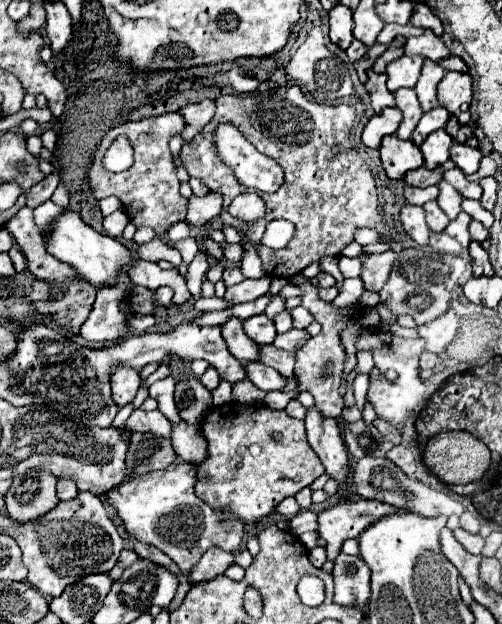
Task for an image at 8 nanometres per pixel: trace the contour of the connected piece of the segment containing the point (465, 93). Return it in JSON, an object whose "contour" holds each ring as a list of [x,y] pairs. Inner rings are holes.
{"contour":[[[447,72],[437,86],[439,104],[445,106],[461,124],[469,122],[471,106],[471,76],[461,72]]]}

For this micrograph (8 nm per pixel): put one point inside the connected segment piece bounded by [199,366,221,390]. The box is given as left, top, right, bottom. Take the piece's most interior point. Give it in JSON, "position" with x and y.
{"position":[211,378]}

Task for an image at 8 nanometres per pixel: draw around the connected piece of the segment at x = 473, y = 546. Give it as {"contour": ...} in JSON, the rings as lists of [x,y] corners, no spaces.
{"contour":[[[457,528],[453,534],[455,534],[457,542],[459,542],[467,552],[471,552],[471,554],[481,554],[485,540],[483,540],[479,534],[469,534],[469,532],[465,532],[463,528]]]}

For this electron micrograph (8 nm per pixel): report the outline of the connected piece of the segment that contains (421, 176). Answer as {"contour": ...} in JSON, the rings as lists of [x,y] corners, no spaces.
{"contour":[[[447,160],[445,164],[441,164],[439,168],[433,168],[433,170],[429,170],[429,168],[421,166],[421,168],[417,168],[417,170],[411,170],[411,172],[407,172],[407,176],[405,176],[405,182],[407,182],[409,186],[427,188],[427,186],[439,184],[439,180],[443,178],[443,174],[445,174],[447,170],[451,170],[451,168],[455,168],[455,162],[451,162],[451,160]]]}

